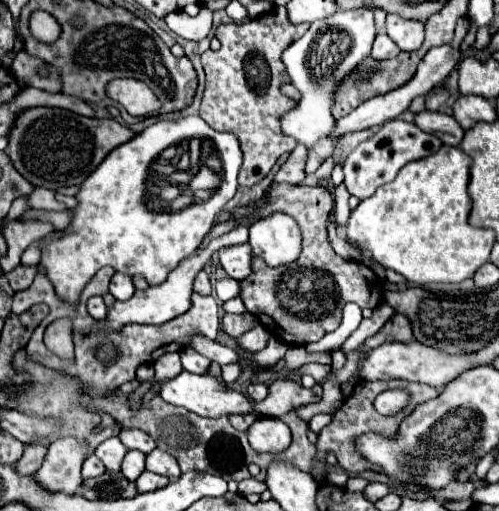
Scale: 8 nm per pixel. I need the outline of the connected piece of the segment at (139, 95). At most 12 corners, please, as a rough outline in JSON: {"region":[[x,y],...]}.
{"region":[[136,78],[108,82],[106,94],[132,116],[160,110],[154,92]]}

